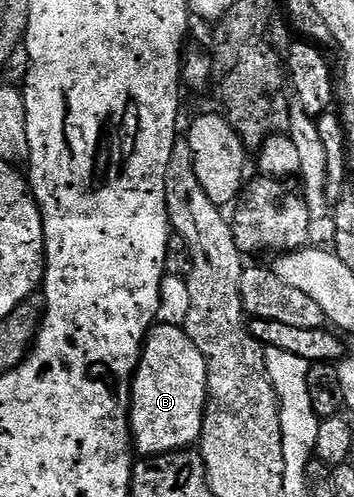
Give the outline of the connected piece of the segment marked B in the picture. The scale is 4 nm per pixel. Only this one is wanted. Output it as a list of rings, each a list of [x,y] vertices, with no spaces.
[[[154,325],[141,347],[141,359],[133,373],[129,404],[129,433],[134,451],[141,456],[176,454],[200,439],[205,403],[209,400],[209,377],[203,352],[180,325]]]

